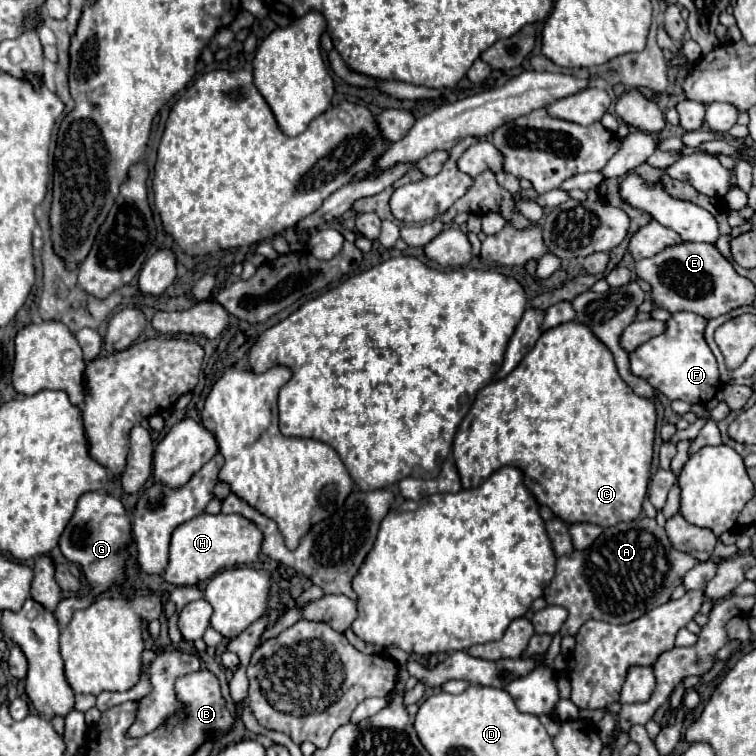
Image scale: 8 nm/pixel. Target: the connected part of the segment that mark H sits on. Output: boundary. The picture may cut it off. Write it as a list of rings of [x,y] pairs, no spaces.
[[[217,513],[217,515],[197,515],[187,523],[179,525],[171,537],[169,565],[165,569],[165,581],[173,585],[197,585],[221,569],[235,565],[255,563],[261,551],[263,533],[257,525],[239,513]]]

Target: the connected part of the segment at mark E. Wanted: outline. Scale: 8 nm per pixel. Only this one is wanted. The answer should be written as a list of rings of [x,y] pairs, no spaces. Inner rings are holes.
[[[679,243],[667,247],[649,259],[637,261],[635,273],[651,283],[651,299],[667,311],[691,311],[713,319],[755,301],[755,285],[747,277],[741,277],[715,245],[707,243]]]

